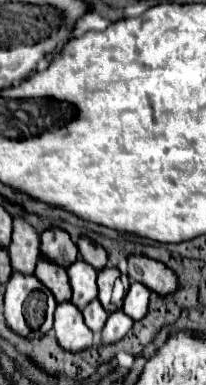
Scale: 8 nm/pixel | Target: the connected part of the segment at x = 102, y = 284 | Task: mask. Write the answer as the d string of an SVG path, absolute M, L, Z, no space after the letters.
M102 269L102 271L98 273L98 301L100 301L100 305L102 305L108 313L112 313L112 311L116 311L116 309L118 309L116 305L112 305L112 303L110 303L112 287L114 287L114 281L118 278L121 278L125 285L125 290L128 291L130 286L128 277L121 274L118 269Z

